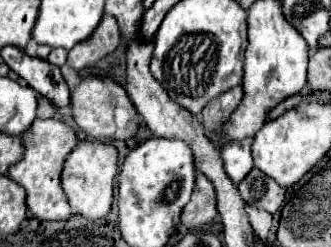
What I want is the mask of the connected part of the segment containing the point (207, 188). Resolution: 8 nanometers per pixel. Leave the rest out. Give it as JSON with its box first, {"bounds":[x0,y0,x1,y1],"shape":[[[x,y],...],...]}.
{"bounds":[182,172,216,230],"shape":[[[198,172],[196,186],[190,202],[184,206],[182,224],[188,230],[206,230],[206,226],[216,218],[216,192],[212,182]]]}

